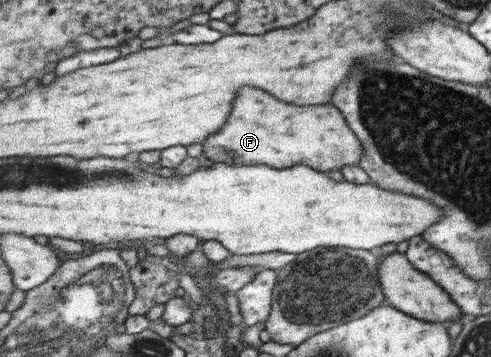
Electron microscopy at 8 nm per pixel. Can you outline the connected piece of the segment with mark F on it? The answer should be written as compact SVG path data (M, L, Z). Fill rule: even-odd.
M243 88L231 124L219 136L203 142L202 157L214 164L267 164L277 169L306 165L319 172L339 171L361 164L363 157L364 144L349 126L343 112L335 106L295 106L259 88Z

